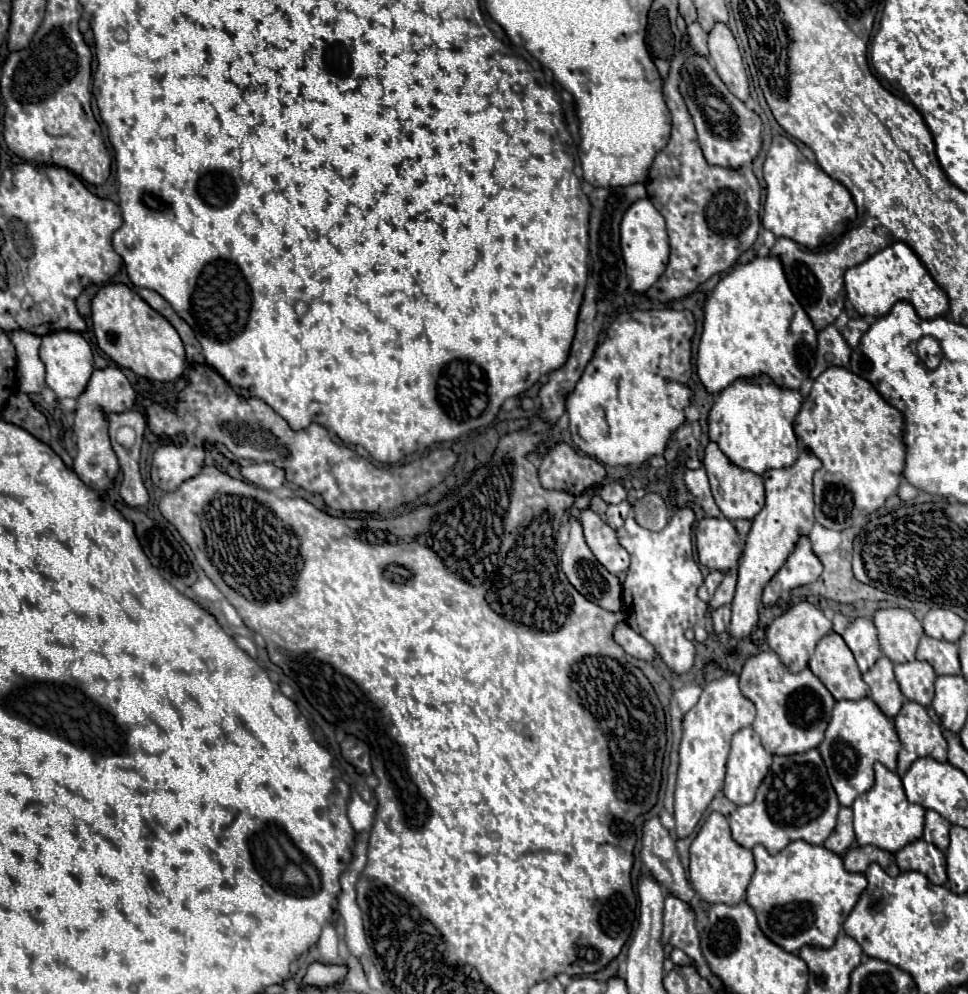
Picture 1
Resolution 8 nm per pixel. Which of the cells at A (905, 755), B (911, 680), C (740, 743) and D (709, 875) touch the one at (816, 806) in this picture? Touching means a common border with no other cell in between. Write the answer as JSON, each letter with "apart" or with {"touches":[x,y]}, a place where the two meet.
{"A":"apart","B":"apart","C":{"touches":[758,786]},"D":{"touches":[733,838]}}

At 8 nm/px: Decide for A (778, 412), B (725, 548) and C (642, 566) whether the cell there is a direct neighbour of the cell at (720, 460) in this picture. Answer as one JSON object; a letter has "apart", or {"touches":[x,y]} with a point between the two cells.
{"A":{"touches":[732,462]},"B":{"touches":[727,518]},"C":"apart"}

